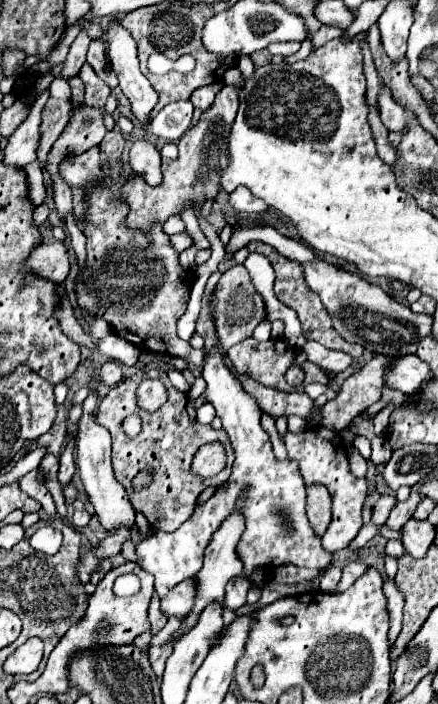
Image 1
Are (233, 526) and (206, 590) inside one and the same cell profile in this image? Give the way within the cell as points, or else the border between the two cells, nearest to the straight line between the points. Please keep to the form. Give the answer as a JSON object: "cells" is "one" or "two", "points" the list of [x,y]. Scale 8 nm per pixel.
{"cells":"one","points":[[220,558]]}

